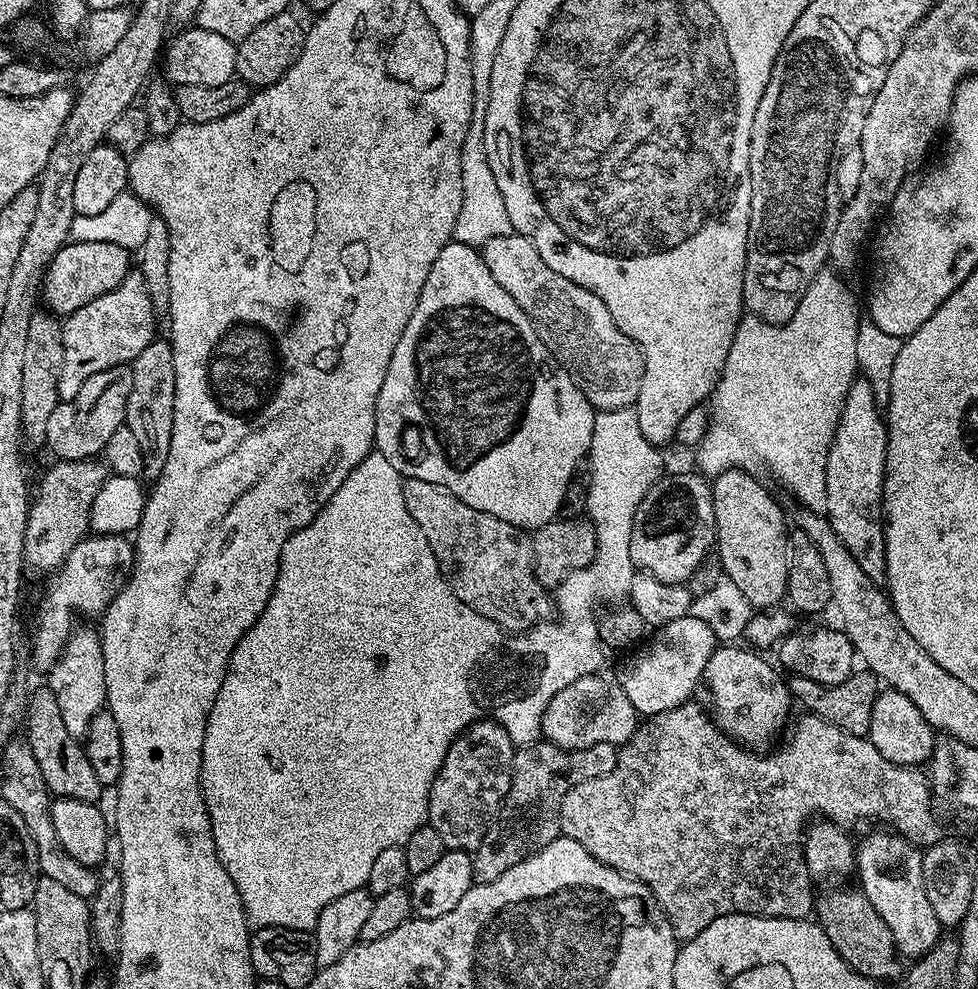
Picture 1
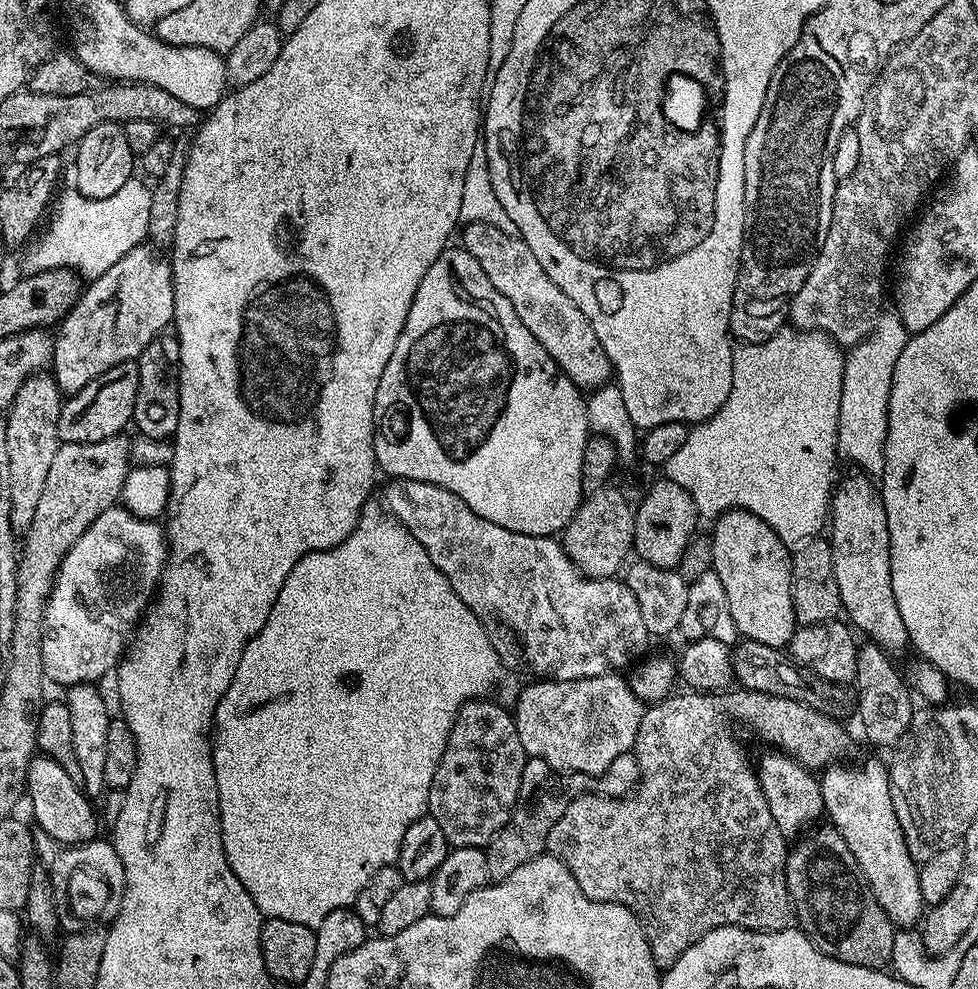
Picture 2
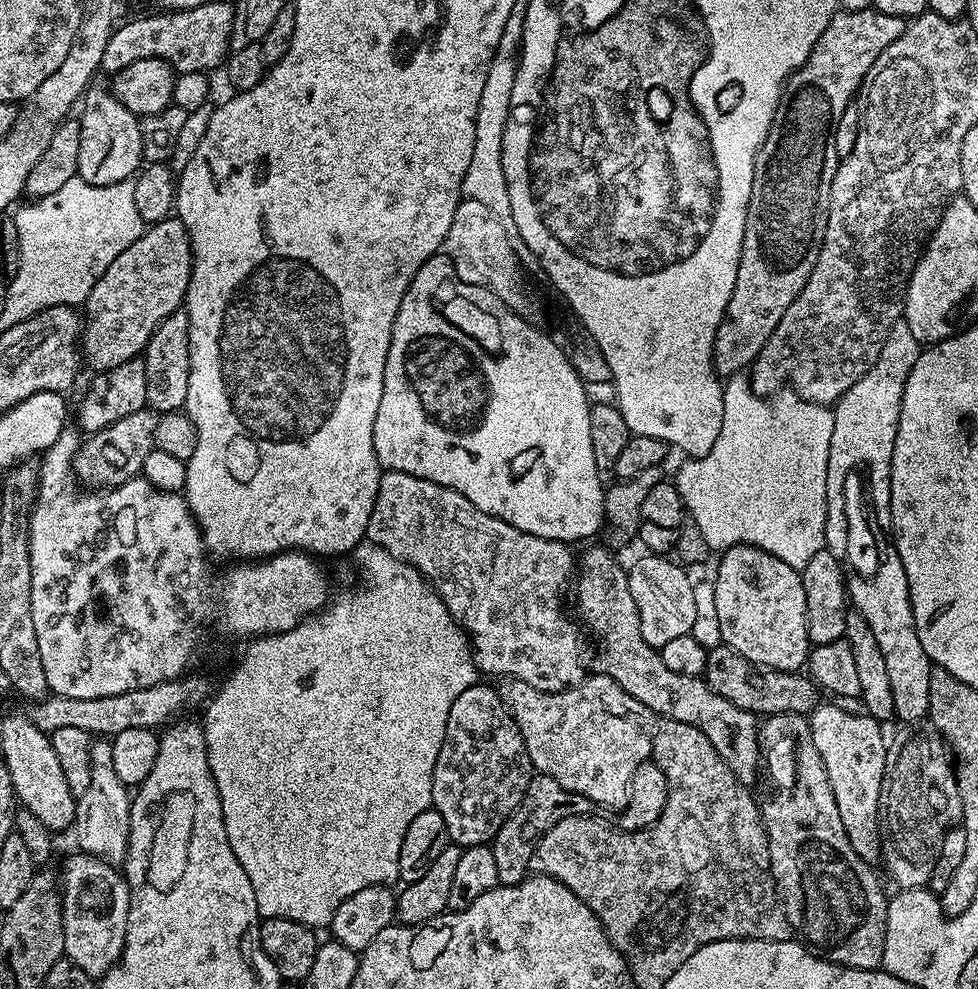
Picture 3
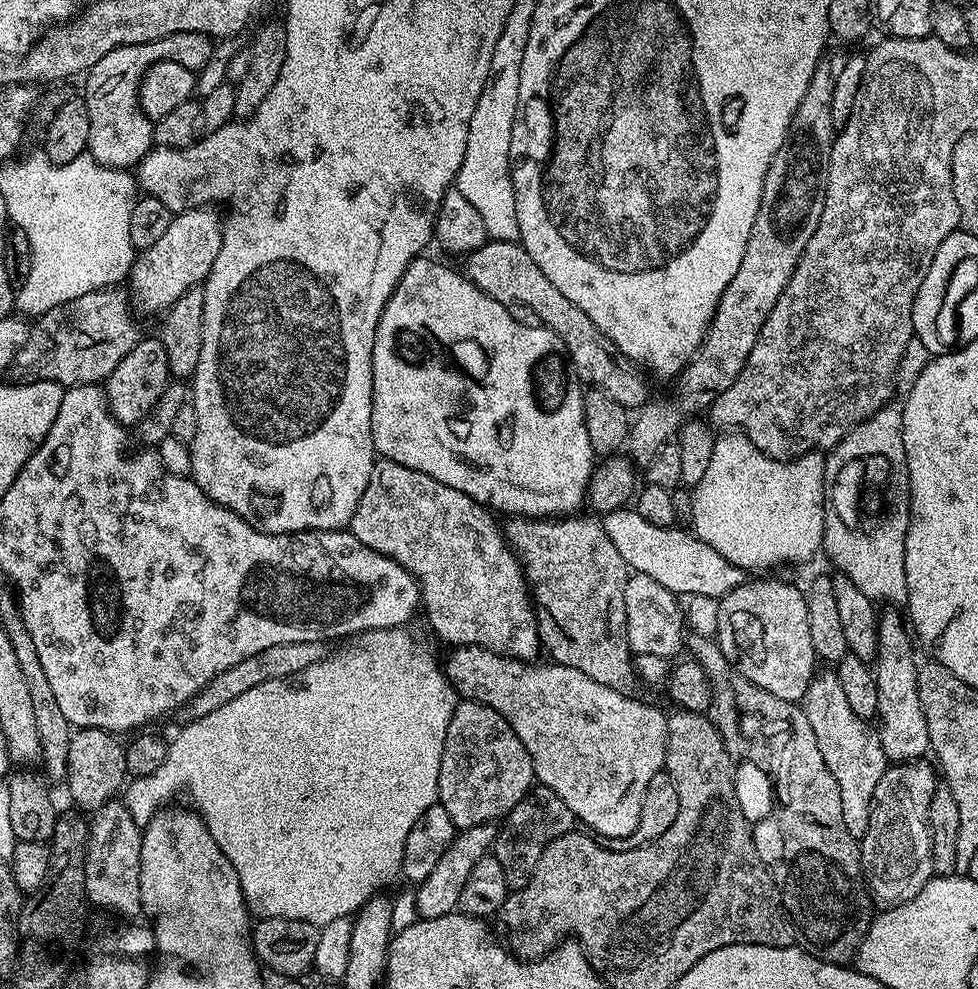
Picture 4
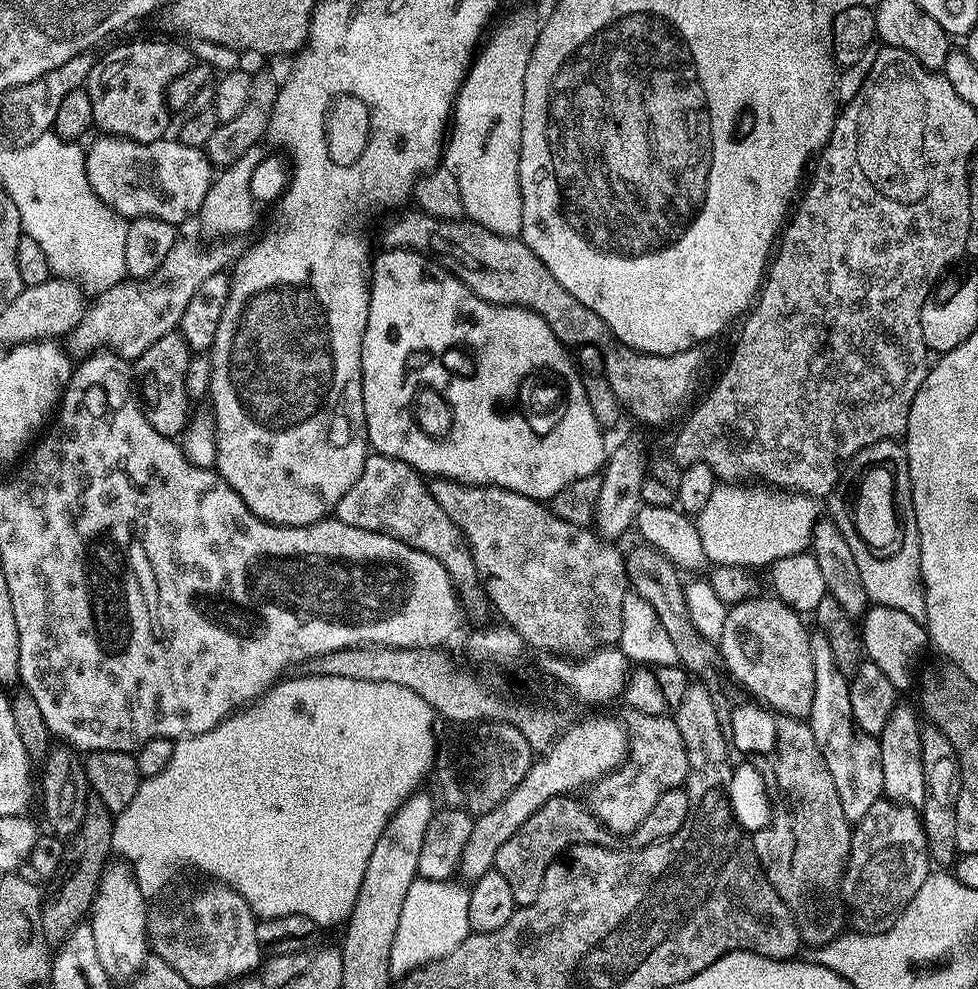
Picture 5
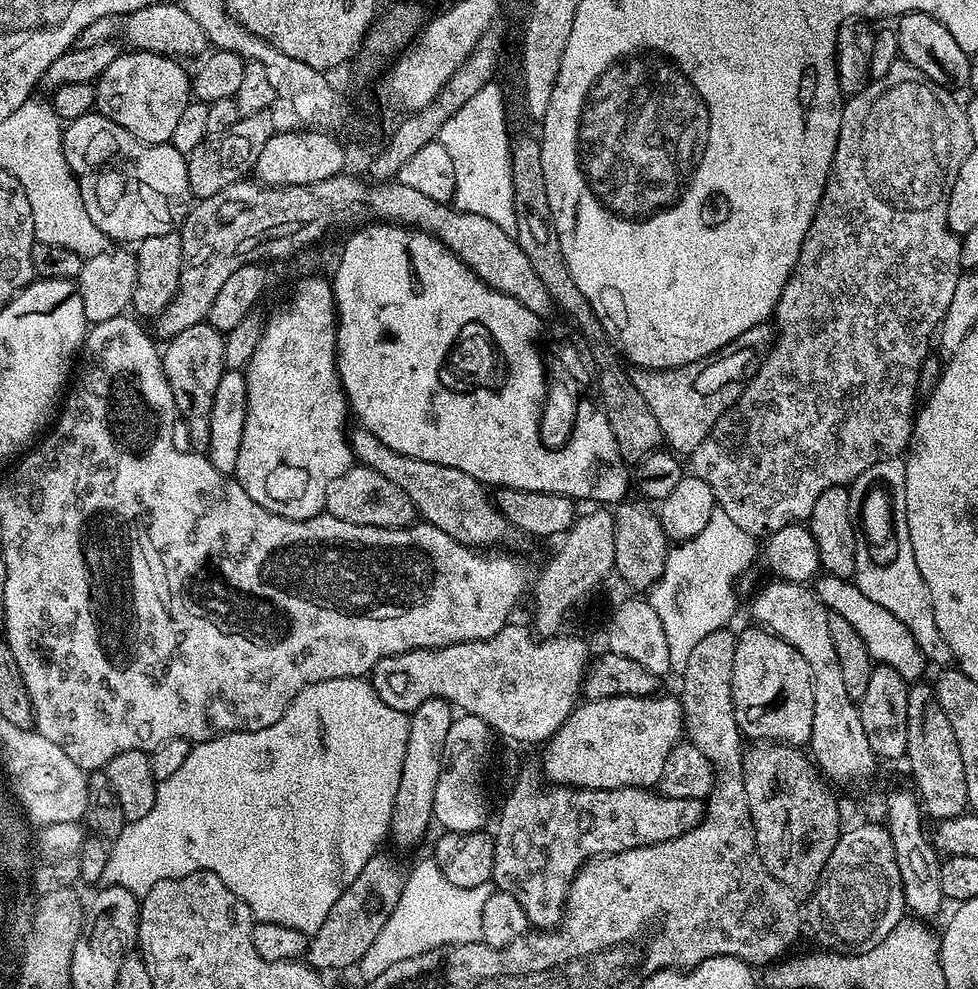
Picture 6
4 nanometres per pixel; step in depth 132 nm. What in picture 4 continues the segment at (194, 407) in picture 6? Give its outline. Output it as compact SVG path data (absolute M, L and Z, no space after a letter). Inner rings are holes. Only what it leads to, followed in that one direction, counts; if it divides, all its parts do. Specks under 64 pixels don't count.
M145 335L136 343L134 350L130 350L130 354L126 354L126 358L122 358L118 366L114 366L108 379L103 381L102 387L108 400L108 410L116 421L125 426L136 426L150 414L150 410L162 398L169 383L166 346L162 346L162 342L155 335Z

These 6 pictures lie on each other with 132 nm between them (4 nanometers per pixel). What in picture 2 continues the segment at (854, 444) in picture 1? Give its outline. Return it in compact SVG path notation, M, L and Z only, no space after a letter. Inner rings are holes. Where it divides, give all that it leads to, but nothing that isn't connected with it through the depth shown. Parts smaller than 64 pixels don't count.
M852 475L856 476L848 476L835 485L830 501L830 543L840 606L853 629L861 628L871 643L889 654L897 654L907 649L909 642L906 622L902 622L898 602L894 602L890 530L884 502L878 495L877 485L867 475Z

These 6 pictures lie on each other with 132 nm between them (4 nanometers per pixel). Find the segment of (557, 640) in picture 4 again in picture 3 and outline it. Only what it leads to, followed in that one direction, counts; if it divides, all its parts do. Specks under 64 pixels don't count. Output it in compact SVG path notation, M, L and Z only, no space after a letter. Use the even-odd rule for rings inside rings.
M588 548L578 556L574 592L575 588L579 619L585 629L596 631L596 640L600 643L600 653L594 656L595 667L597 664L603 675L614 678L622 690L638 698L642 706L651 710L653 717L686 722L702 730L702 734L710 738L710 746L718 750L722 762L726 762L736 779L745 786L752 786L756 780L756 767L759 769L762 764L757 717L734 706L734 702L726 702L726 698L713 692L700 676L678 674L666 667L659 651L642 638L638 606L634 606L634 598L630 598L625 565L620 565L604 548Z

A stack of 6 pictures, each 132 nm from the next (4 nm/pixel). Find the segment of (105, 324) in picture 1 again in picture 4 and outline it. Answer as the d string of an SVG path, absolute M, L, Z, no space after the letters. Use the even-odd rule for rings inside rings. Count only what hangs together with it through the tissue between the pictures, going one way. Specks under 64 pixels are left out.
M202 207L175 213L162 238L158 238L154 246L143 249L132 261L126 288L137 309L163 314L171 304L178 302L178 298L182 298L182 294L186 294L186 290L203 285L210 274L210 266L214 266L214 258L218 258L224 237L221 217L212 212L215 211Z

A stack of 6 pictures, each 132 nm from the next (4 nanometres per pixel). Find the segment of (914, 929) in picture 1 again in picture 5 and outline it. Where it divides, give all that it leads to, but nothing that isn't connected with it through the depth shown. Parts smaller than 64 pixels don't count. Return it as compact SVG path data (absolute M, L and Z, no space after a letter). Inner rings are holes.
M818 630L810 635L810 654L814 658L814 702L806 723L814 730L814 742L818 742L822 758L826 758L830 778L834 778L834 790L838 790L842 814L846 814L848 821L855 822L866 818L870 806L884 796L880 741L866 734L854 722L854 710L850 710L849 677L838 670L834 650L830 650L830 642L826 642Z

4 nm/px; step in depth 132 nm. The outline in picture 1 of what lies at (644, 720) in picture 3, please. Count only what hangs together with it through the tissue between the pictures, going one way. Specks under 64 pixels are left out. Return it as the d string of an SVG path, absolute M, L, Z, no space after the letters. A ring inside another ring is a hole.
M603 675L583 676L570 686L566 686L550 702L540 727L542 736L549 744L560 748L589 748L599 744L625 744L636 732L638 713L630 706L624 689L619 683L603 680Z

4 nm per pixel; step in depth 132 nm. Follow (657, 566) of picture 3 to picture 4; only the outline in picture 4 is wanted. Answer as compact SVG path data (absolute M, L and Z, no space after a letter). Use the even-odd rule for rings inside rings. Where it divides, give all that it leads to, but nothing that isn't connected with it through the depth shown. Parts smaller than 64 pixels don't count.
M632 572L626 582L624 601L628 644L636 656L656 654L676 658L681 655L680 648L682 652L686 644L686 621L676 593L666 590L666 586L661 586L659 582L654 582L654 578L646 578L646 574Z

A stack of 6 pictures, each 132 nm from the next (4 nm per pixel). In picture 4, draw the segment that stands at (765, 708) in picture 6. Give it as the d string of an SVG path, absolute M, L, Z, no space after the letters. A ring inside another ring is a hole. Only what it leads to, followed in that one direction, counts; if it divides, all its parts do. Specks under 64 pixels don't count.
M774 580L745 581L733 592L719 597L718 630L714 639L720 645L724 659L754 686L777 695L778 698L795 702L803 701L806 690L817 671L818 657L814 650L814 642L810 642L808 598L801 589L799 592L792 584Z

